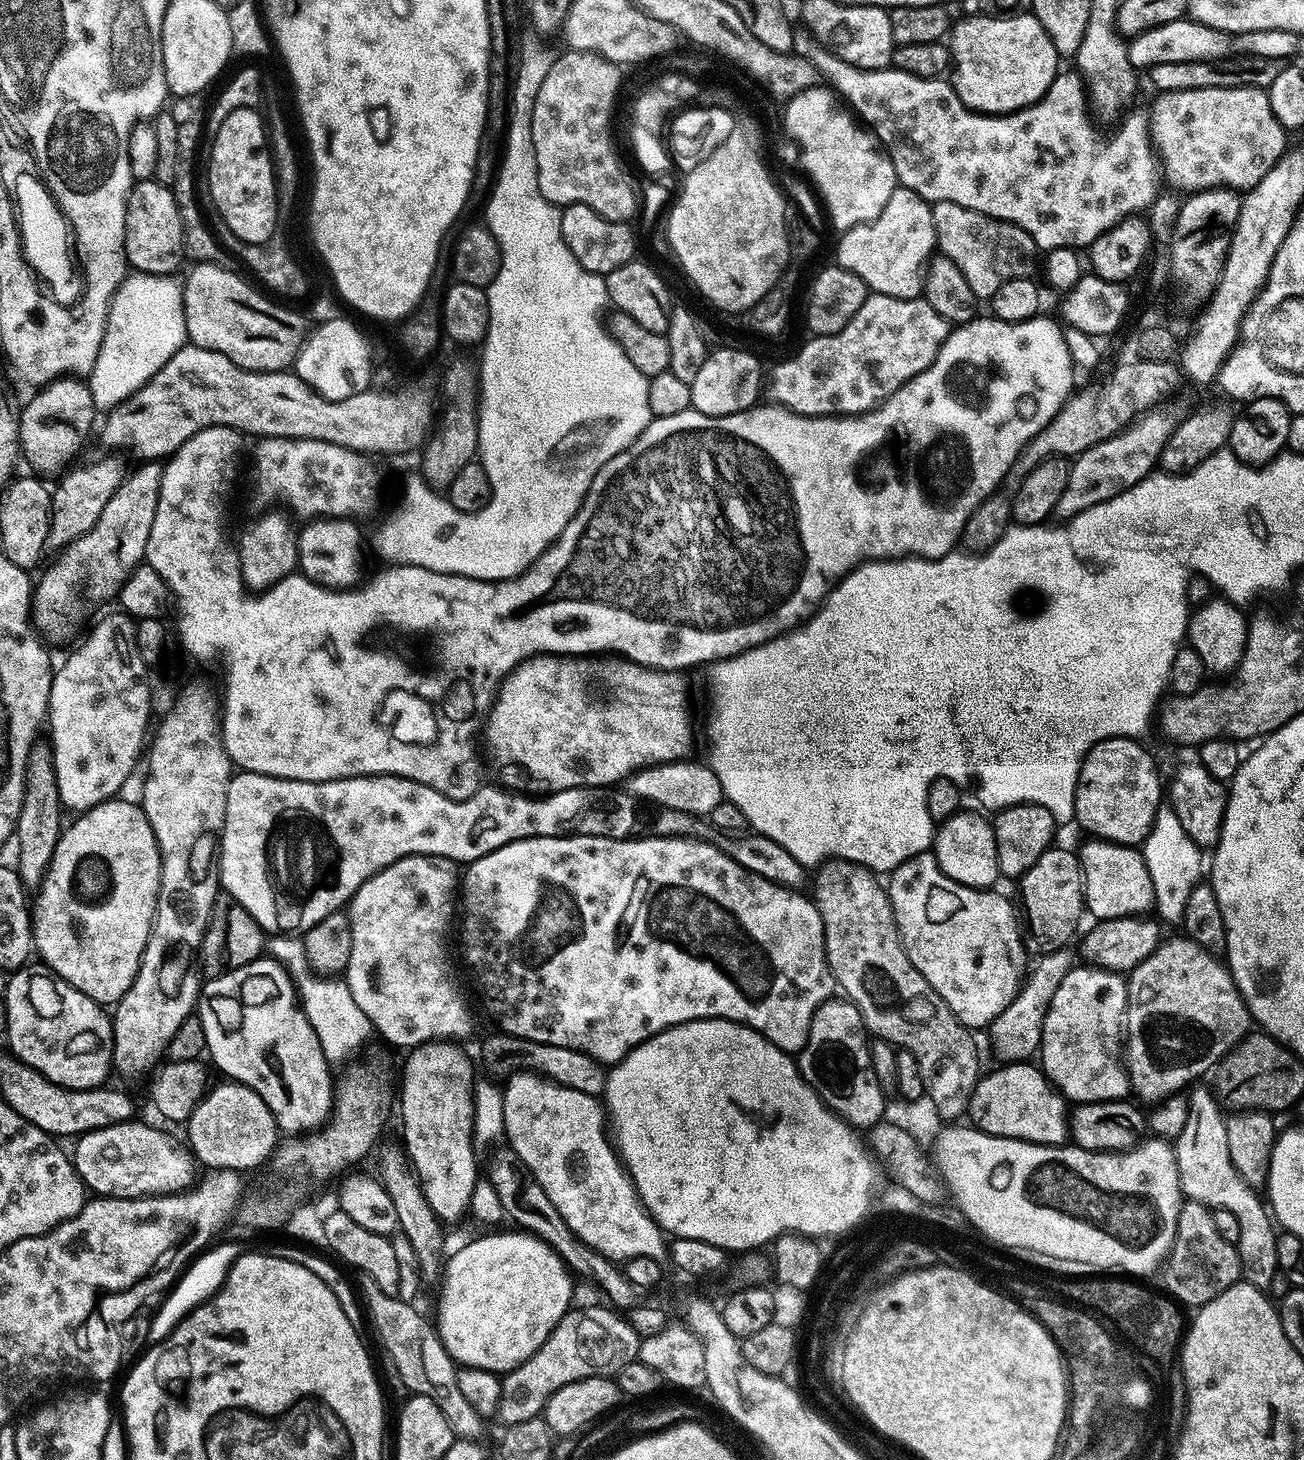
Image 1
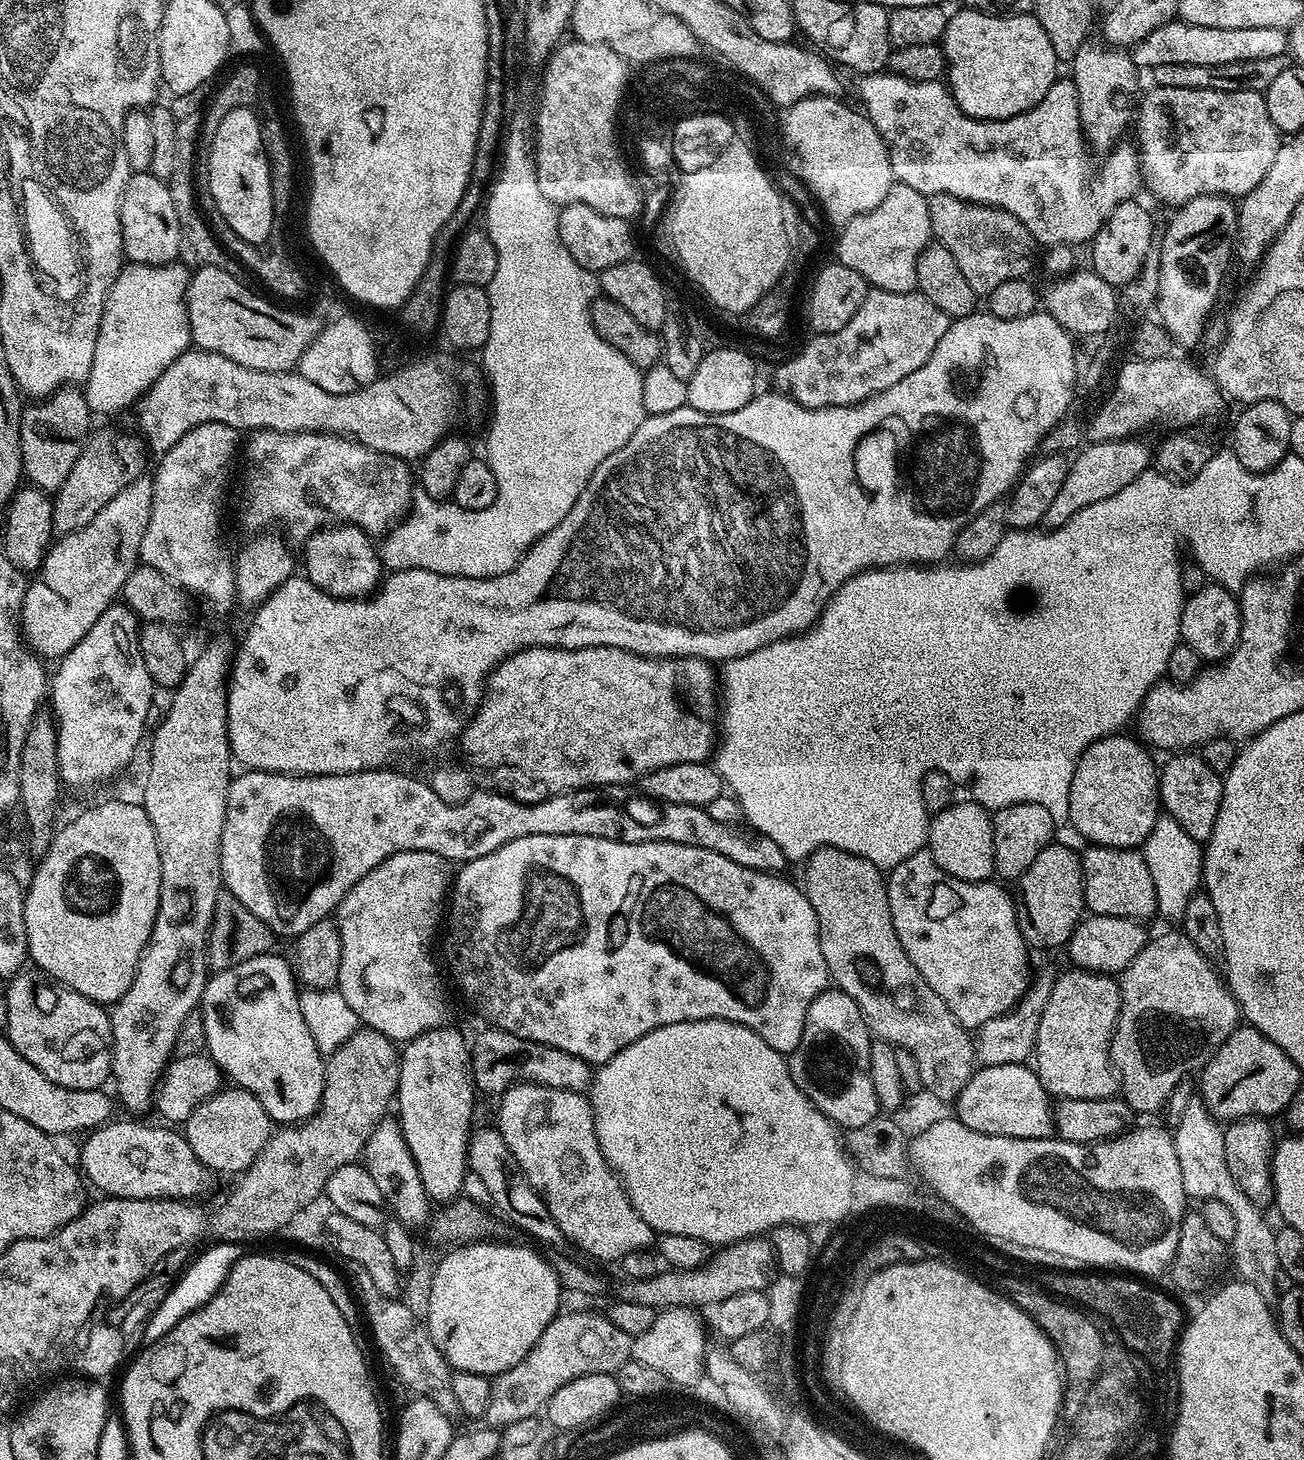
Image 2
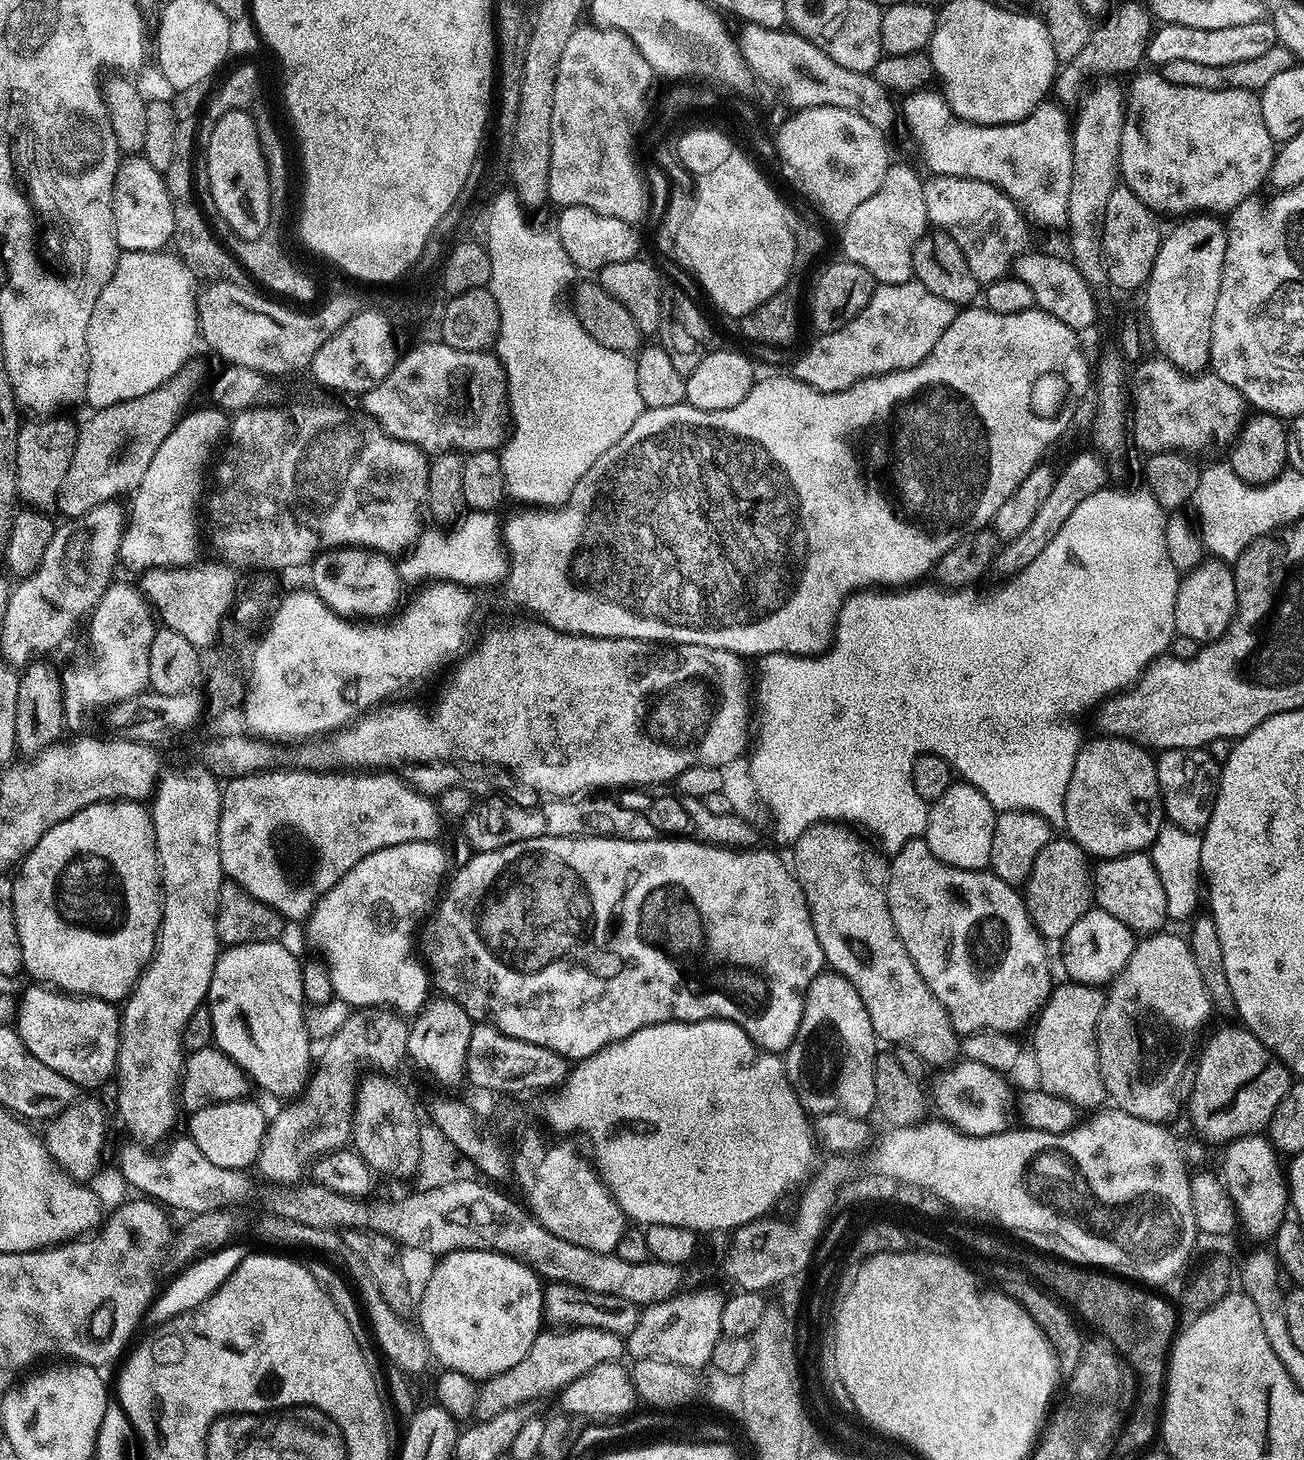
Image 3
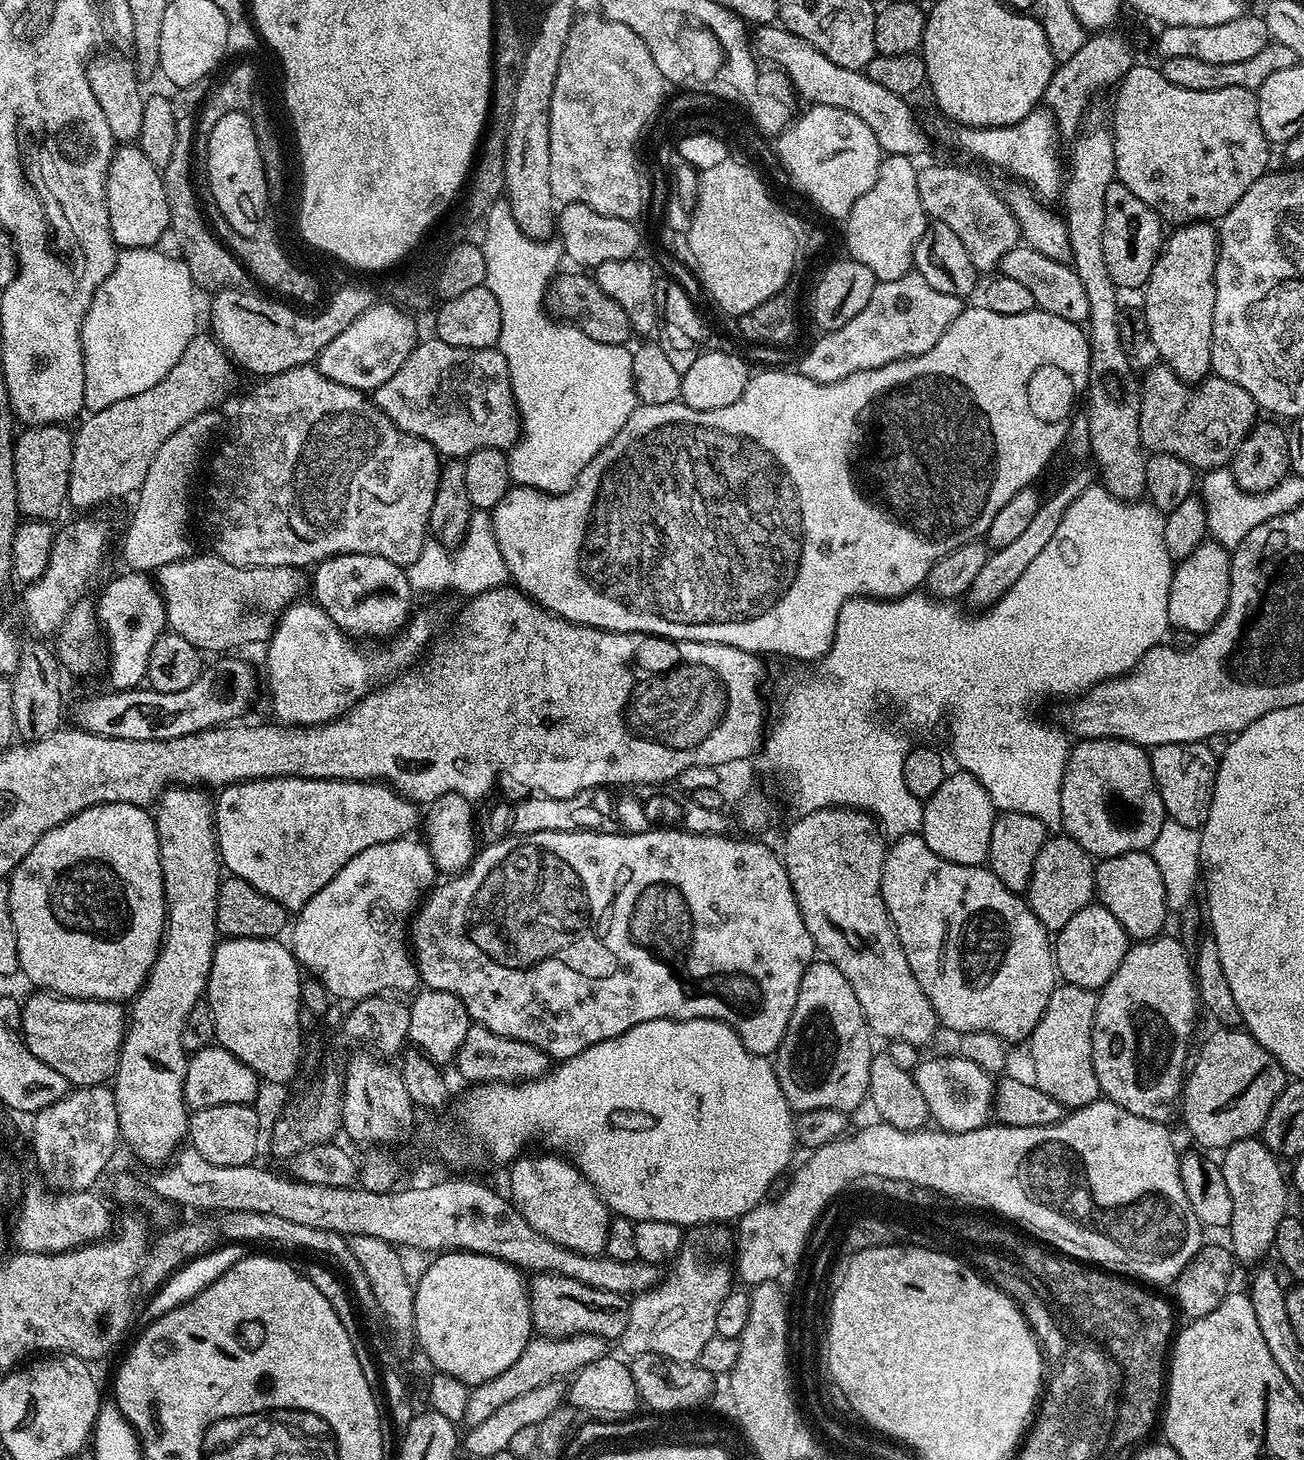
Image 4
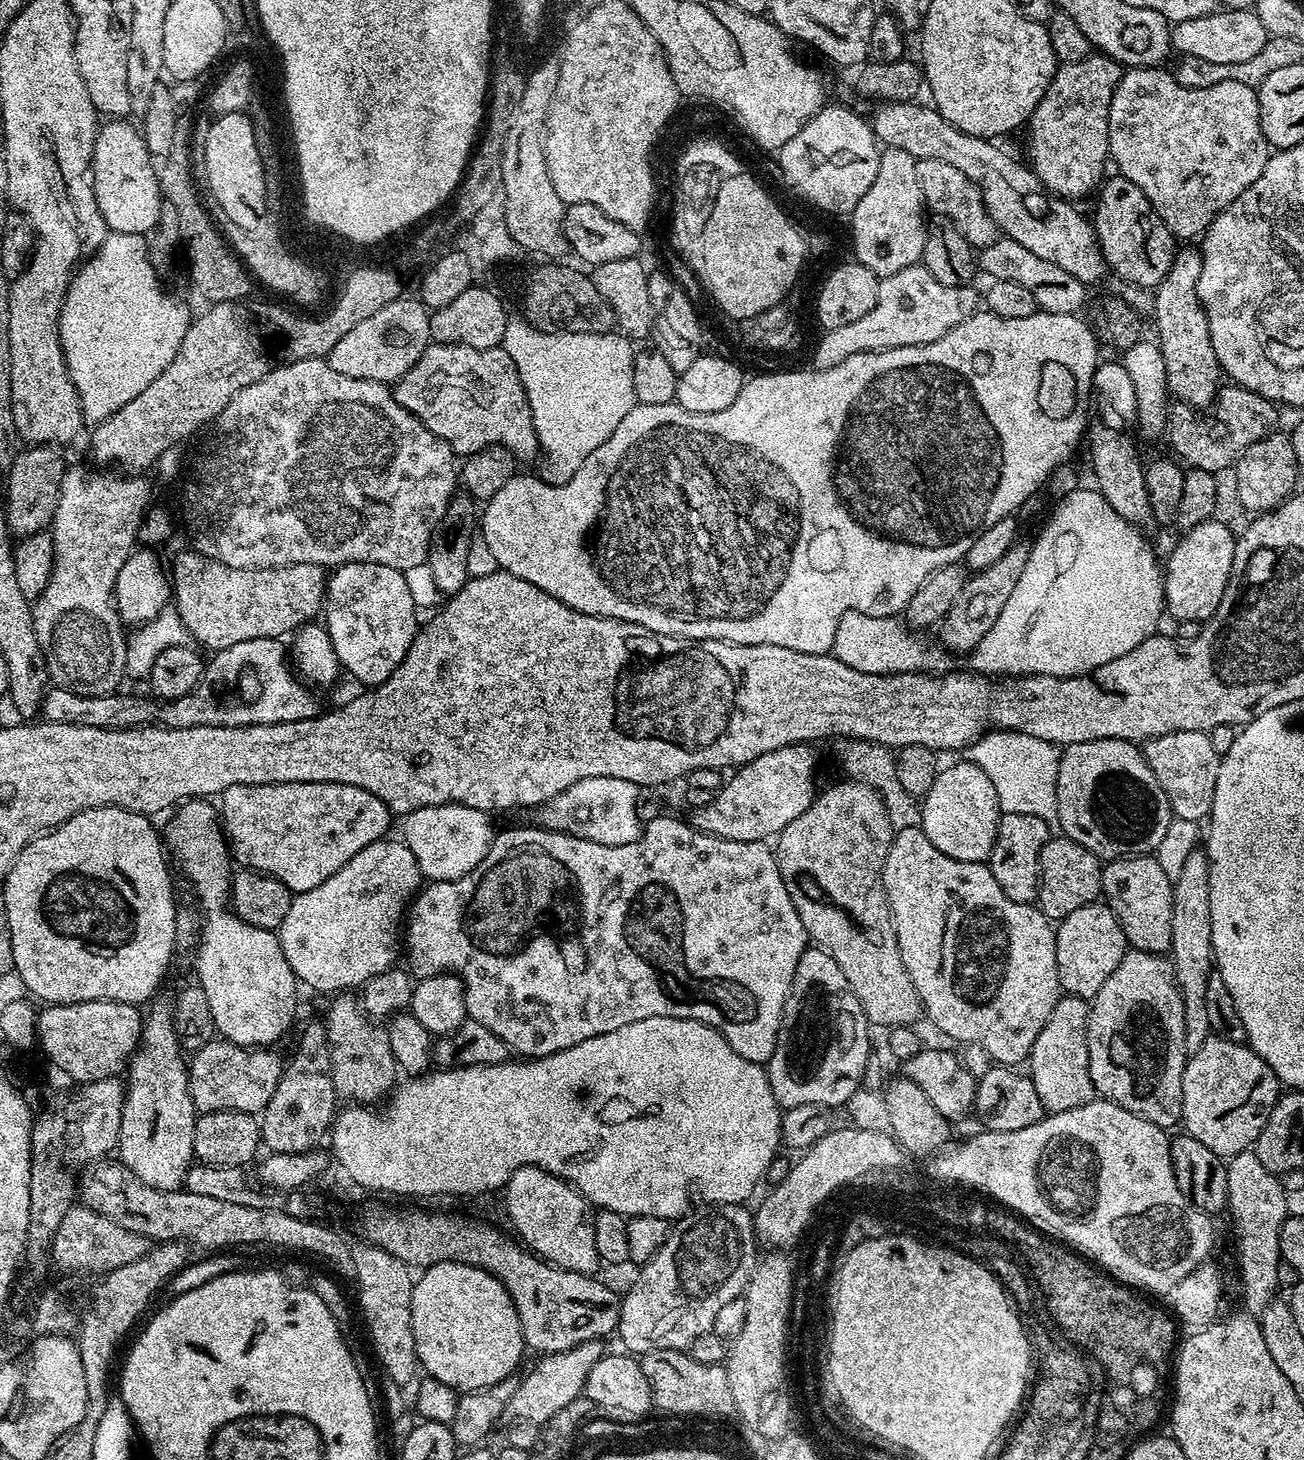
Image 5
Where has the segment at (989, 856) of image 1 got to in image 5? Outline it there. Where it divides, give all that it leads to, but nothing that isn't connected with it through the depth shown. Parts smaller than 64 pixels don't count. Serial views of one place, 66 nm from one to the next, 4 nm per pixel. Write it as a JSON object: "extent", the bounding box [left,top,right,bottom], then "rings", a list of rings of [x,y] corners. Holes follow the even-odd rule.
{"extent":[919,758,1001,864],"rings":[[[964,758],[961,764],[941,767],[937,771],[934,786],[930,786],[922,798],[919,827],[923,828],[926,838],[942,850],[942,854],[979,864],[987,861],[992,853],[1001,815],[994,782],[990,782],[990,778],[971,759]]]}

